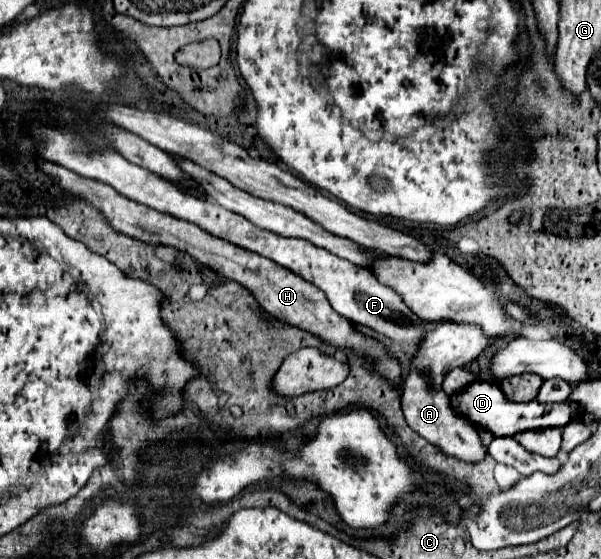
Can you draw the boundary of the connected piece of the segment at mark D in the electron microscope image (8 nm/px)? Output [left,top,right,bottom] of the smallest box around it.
[450,381,578,437]

